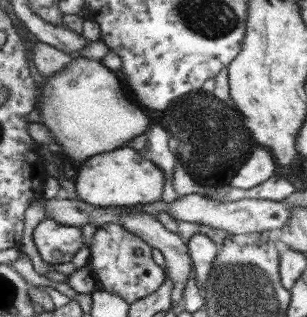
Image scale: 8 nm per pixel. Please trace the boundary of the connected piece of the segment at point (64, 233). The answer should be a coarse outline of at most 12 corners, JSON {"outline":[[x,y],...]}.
{"outline":[[45,218],[33,230],[43,261],[69,263],[82,228]]}

